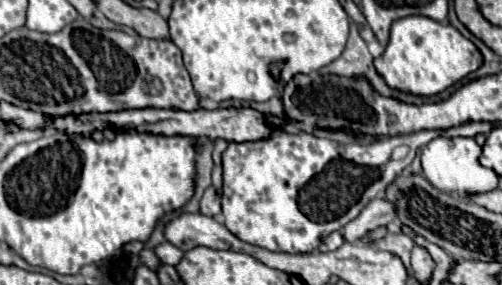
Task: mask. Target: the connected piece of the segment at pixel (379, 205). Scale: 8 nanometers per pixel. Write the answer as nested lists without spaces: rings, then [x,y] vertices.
[[[376,197],[374,201],[370,201],[362,213],[350,221],[346,227],[344,227],[344,239],[348,243],[354,243],[358,239],[362,239],[364,235],[368,235],[370,231],[382,227],[382,225],[388,225],[390,221],[394,221],[396,215],[394,215],[394,207],[392,203],[388,203],[384,197]]]

